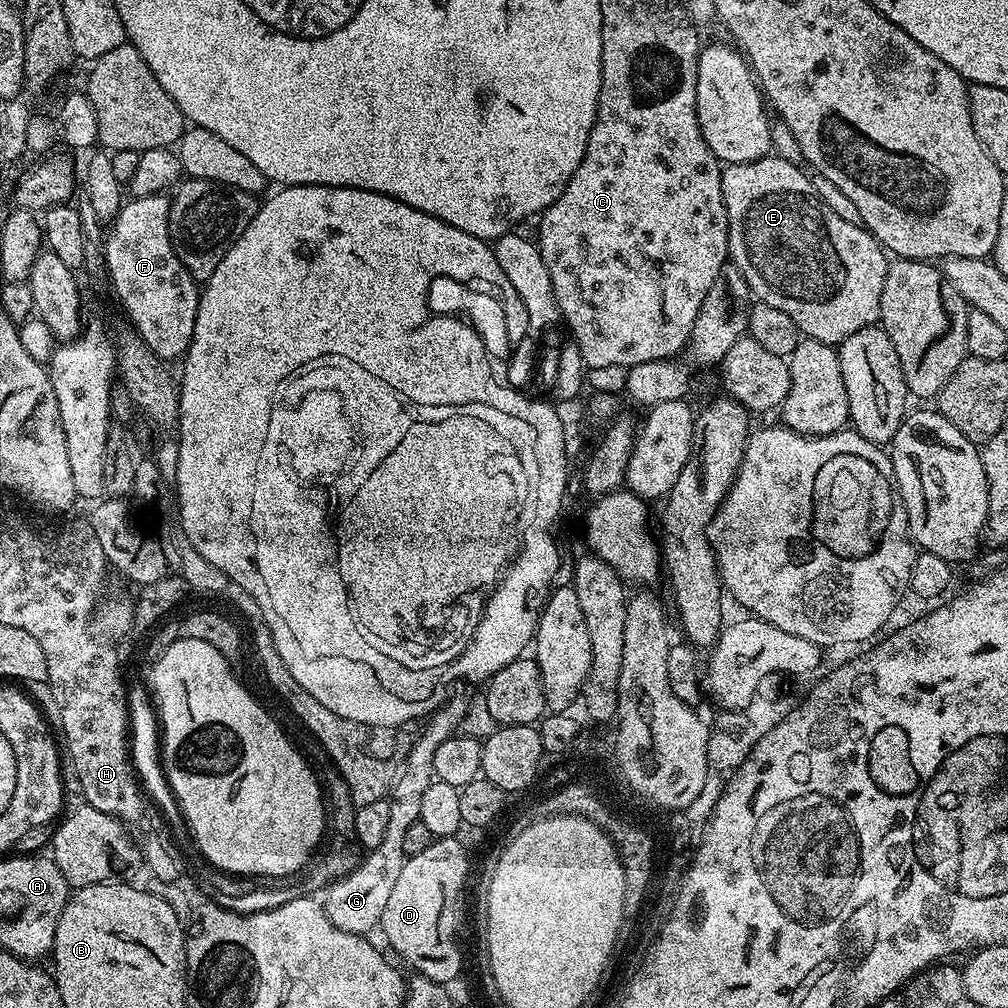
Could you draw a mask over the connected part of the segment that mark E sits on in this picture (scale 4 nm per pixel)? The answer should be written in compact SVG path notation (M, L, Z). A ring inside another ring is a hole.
M769 154L754 162L730 164L723 169L722 198L726 202L726 218L728 219L728 258L730 263L740 271L742 278L746 278L748 289L752 291L753 297L759 303L774 306L778 310L783 310L789 318L794 318L794 326L800 332L801 337L838 346L843 340L850 338L850 334L854 334L863 328L873 327L879 321L880 307L882 306L882 286L886 286L886 274L890 260L885 249L881 248L867 228L838 218L838 214L834 214L834 210L830 210L830 206L826 206L826 202L822 202L822 198L818 198L809 173L803 167L800 169L800 166L799 163L783 160L778 155Z

